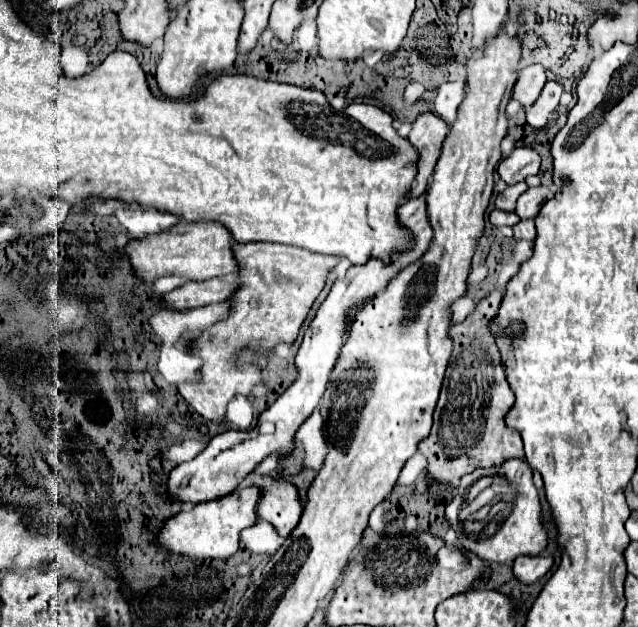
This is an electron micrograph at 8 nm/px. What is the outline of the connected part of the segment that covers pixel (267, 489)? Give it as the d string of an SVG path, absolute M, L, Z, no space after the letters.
M261 475L257 481L261 489L261 501L257 501L257 515L269 521L279 535L287 537L301 517L301 505L297 489L291 483L279 483L269 475Z

